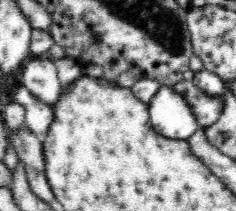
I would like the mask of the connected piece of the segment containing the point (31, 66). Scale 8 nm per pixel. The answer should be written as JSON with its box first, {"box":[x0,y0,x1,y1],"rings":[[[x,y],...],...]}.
{"box":[19,56,62,106],"rings":[[[43,56],[24,63],[20,75],[19,85],[29,89],[39,101],[53,106],[59,100],[62,86],[53,58]]]}

